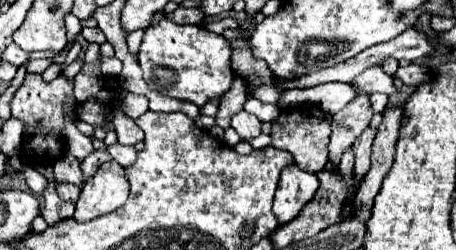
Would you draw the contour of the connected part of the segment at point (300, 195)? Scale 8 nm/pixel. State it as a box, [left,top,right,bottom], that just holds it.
[273,166,319,224]

